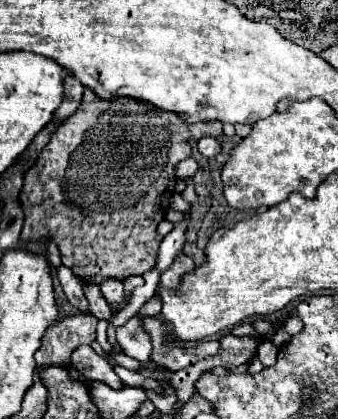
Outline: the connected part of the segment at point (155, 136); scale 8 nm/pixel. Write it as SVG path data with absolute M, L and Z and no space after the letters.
M86 89L84 99L80 109L68 117L56 131L56 135L52 135L52 141L46 145L48 153L42 153L38 163L32 165L24 177L24 187L20 193L22 205L24 205L24 229L22 229L22 239L28 241L38 241L44 237L52 237L54 243L60 249L60 257L62 257L62 265L70 267L76 275L80 275L82 281L86 283L100 283L100 279L126 279L130 275L142 275L148 269L154 267L156 257L158 257L158 247L162 237L156 233L156 227L160 221L164 221L166 211L170 207L170 197L174 193L176 187L176 165L182 159L188 159L192 155L190 149L190 139L202 139L202 137L220 137L222 135L222 121L198 121L198 123L186 123L182 121L182 117L178 113L164 113L158 107L154 107L152 103L146 101L138 101L134 97L110 97L110 99L100 99L96 93L92 93L92 89Z

